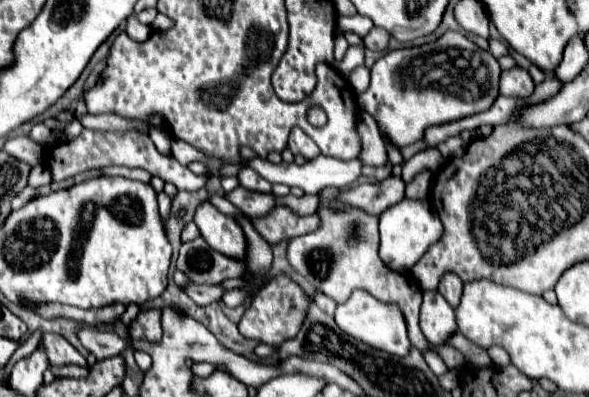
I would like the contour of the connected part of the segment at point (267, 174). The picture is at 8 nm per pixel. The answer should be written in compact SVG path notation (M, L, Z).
M319 155L314 159L303 163L303 165L297 165L297 163L286 163L281 161L279 165L267 161L267 159L261 159L261 157L255 157L255 159L241 159L239 167L251 167L253 171L257 171L263 179L271 181L272 184L285 184L289 187L299 187L307 195L315 195L317 191L321 191L323 187L337 187L337 189L343 189L347 185L351 185L353 181L359 179L361 175L361 161L359 159L351 159L351 161L343 161L343 159L335 159L335 157L327 157L327 155Z

